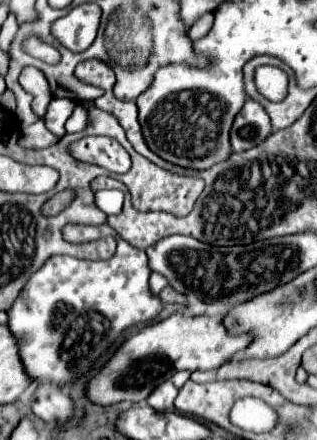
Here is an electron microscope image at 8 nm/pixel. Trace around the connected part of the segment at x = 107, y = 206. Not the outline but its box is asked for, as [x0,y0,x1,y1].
[95,190,124,215]

